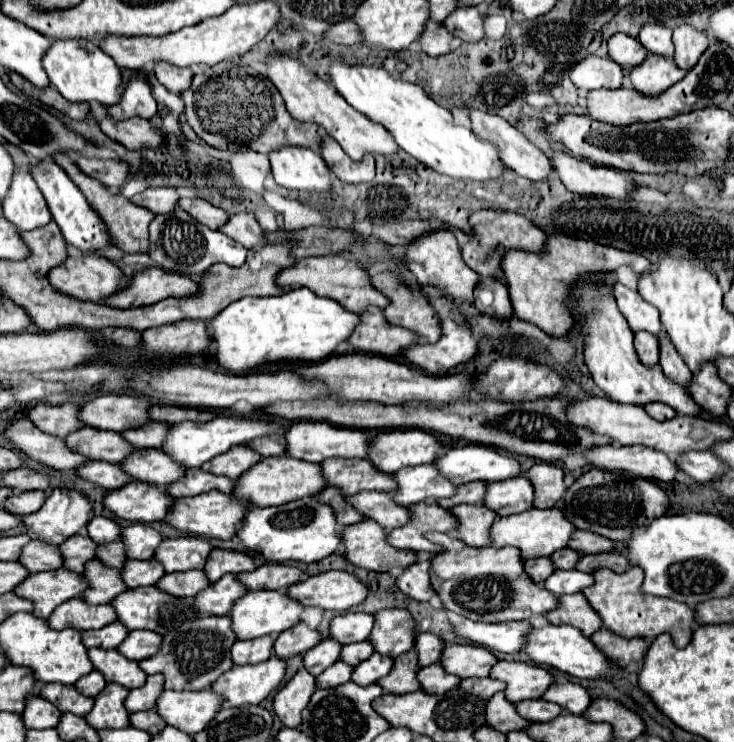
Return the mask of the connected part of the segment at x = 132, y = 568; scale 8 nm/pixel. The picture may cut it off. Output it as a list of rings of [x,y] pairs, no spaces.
[[[129,560],[123,568],[121,568],[121,578],[127,584],[127,588],[141,588],[141,586],[153,586],[161,576],[165,574],[165,570],[161,568],[161,564],[157,564],[157,560]]]

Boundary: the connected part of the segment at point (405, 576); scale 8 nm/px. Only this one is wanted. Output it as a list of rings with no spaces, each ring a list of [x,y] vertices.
[[[429,562],[411,564],[395,578],[395,584],[403,594],[419,602],[435,596],[433,588],[429,588]]]

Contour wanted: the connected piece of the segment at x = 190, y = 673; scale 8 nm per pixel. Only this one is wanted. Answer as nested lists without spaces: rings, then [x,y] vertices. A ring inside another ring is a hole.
[[[203,616],[185,620],[181,626],[163,634],[159,652],[147,660],[141,660],[139,668],[145,674],[163,674],[165,690],[203,690],[233,666],[229,656],[233,642],[235,636],[227,616]]]

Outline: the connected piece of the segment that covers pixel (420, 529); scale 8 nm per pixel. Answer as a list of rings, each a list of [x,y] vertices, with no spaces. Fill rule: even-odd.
[[[425,500],[419,504],[409,504],[409,522],[401,528],[389,532],[387,540],[395,548],[413,552],[435,552],[435,544],[425,540],[425,532],[451,532],[455,530],[455,518],[443,510],[435,500]]]

